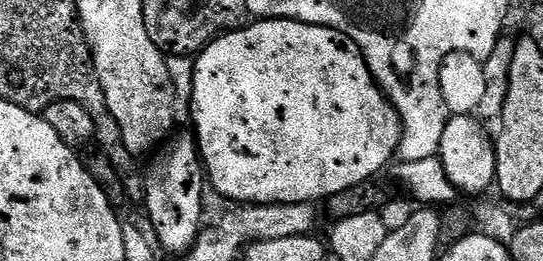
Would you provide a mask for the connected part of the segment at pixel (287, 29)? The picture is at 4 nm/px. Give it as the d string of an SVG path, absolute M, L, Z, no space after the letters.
M257 19L237 31L227 31L217 36L213 42L196 56L193 64L193 127L197 141L197 150L201 152L201 161L207 176L207 183L225 199L234 199L237 205L255 203L312 203L325 201L330 195L342 193L351 186L372 180L377 174L388 168L397 155L397 146L401 143L401 118L389 104L381 88L377 86L361 50L346 37L330 27L320 27L310 23L300 23L294 19Z

